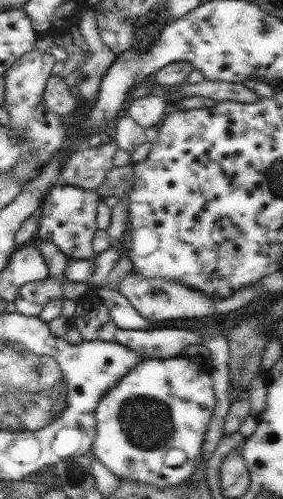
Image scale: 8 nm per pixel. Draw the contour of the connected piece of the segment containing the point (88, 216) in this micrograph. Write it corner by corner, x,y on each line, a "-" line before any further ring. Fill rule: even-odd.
54,185
44,197
37,211
39,229
36,234
42,240
51,240
69,258
93,259
92,238
97,227
97,208
102,197
96,190
70,185

